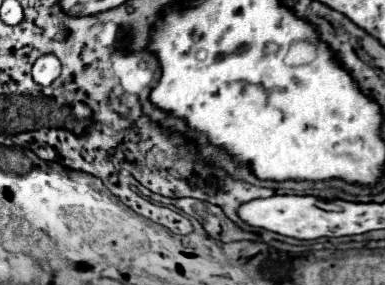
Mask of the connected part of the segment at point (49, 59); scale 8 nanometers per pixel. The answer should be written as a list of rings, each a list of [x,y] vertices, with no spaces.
[[[43,55],[39,57],[33,64],[31,75],[35,83],[39,83],[41,87],[51,85],[61,73],[61,63],[55,55]]]

